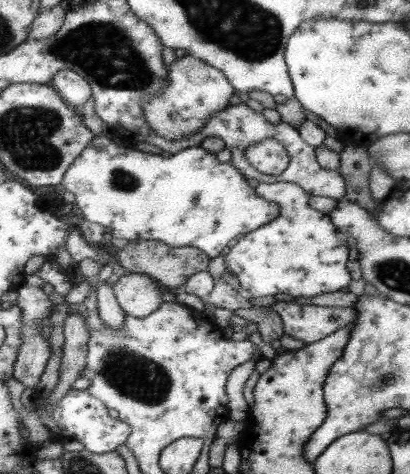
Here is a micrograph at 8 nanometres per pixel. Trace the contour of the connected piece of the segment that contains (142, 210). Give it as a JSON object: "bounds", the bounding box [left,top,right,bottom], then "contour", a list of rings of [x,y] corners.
{"bounds":[64,135,279,258],"contour":[[[97,135],[83,155],[71,165],[64,184],[76,196],[76,211],[89,221],[110,227],[114,236],[131,242],[159,240],[175,247],[190,245],[201,249],[210,258],[221,256],[221,251],[231,239],[259,228],[279,214],[278,206],[259,197],[237,166],[231,161],[219,162],[216,154],[202,145],[163,157],[156,149],[131,149],[117,145],[105,135]]]}

